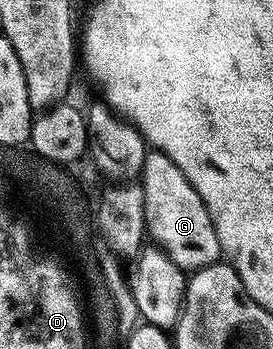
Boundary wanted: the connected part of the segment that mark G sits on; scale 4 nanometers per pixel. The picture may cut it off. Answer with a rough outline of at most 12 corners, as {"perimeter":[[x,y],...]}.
{"perimeter":[[147,150],[140,182],[149,238],[183,269],[219,262],[200,193]]}

